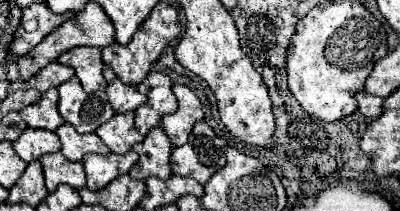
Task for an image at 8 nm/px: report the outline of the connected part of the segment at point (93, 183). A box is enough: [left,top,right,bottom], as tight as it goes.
[82,150,138,190]

